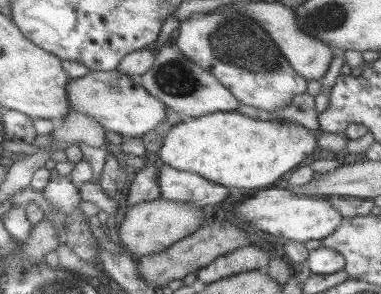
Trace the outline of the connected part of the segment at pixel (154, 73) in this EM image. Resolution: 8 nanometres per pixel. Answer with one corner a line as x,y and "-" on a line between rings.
170,40
156,49
156,55
155,65
142,76
142,84
168,108
194,119
205,114
234,111
241,105
234,93
226,88
219,78
184,56
173,41

